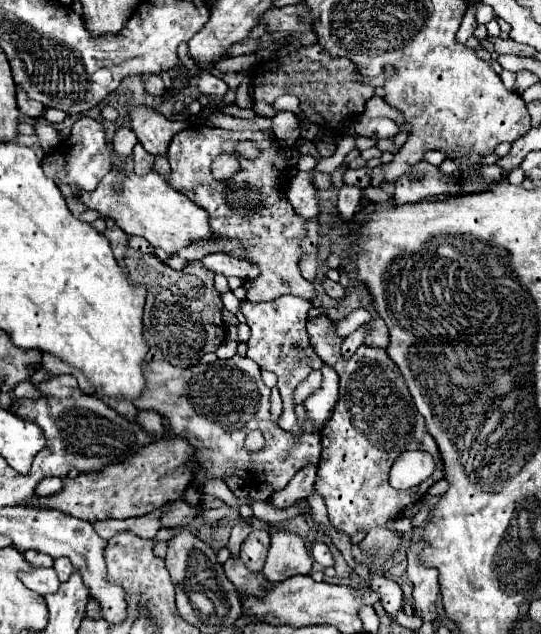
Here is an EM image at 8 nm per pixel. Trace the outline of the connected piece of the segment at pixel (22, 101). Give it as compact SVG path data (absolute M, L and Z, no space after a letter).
M17 85L17 107L19 107L19 111L21 111L23 115L27 115L27 117L31 117L31 119L41 117L41 115L43 115L43 109L45 109L41 103L33 101L19 85Z

